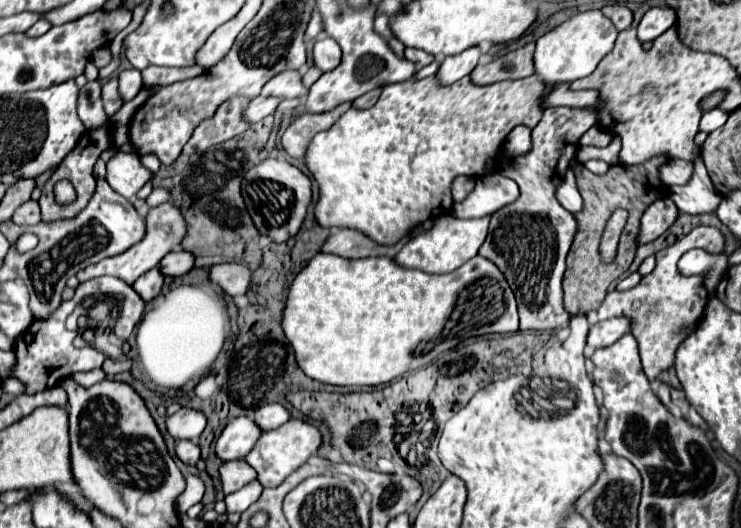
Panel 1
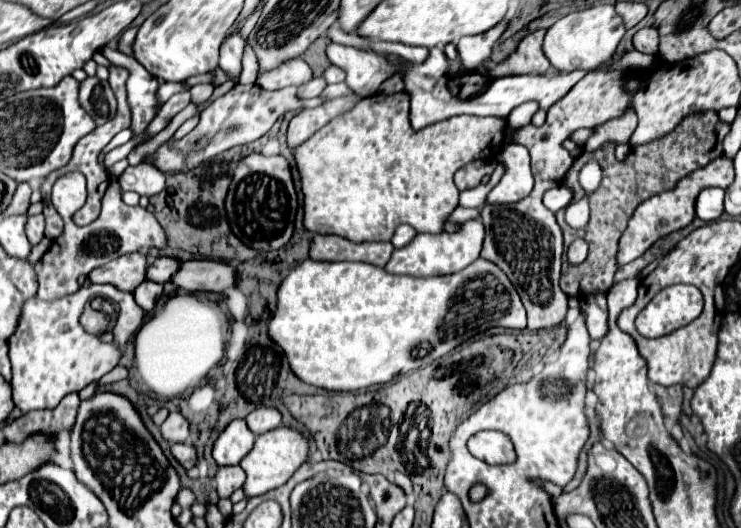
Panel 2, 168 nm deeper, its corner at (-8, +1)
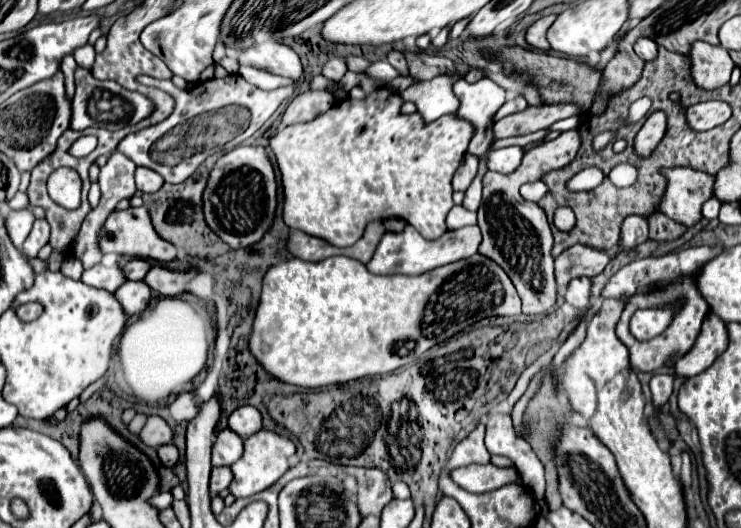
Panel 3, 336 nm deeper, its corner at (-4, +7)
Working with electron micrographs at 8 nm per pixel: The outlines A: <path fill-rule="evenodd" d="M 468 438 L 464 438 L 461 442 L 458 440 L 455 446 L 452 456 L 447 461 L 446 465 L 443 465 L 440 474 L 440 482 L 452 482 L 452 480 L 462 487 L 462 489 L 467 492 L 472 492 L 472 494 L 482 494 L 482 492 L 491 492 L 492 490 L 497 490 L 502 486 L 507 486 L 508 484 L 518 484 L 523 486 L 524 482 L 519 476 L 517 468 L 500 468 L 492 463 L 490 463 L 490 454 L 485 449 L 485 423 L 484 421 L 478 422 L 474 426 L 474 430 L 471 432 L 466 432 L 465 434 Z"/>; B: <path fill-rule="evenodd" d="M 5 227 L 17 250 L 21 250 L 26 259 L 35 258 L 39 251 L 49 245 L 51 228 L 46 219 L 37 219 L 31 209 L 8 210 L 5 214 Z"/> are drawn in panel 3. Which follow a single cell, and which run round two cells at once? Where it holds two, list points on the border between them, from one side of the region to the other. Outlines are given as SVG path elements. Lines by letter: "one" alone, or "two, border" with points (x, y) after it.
A: two, border (489, 463), (470, 463), (456, 466), (449, 473), (452, 479)
B: two, border (36, 218), (33, 221), (29, 234), (21, 245), (21, 249)

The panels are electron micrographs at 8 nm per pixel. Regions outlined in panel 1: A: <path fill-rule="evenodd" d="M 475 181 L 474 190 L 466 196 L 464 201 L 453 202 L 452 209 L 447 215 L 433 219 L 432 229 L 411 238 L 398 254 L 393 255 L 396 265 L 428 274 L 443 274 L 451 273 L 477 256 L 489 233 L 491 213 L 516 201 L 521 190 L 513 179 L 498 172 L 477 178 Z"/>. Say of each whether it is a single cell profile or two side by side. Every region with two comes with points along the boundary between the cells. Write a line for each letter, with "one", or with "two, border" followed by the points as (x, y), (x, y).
A: two, border (448, 213), (459, 218), (489, 216)

